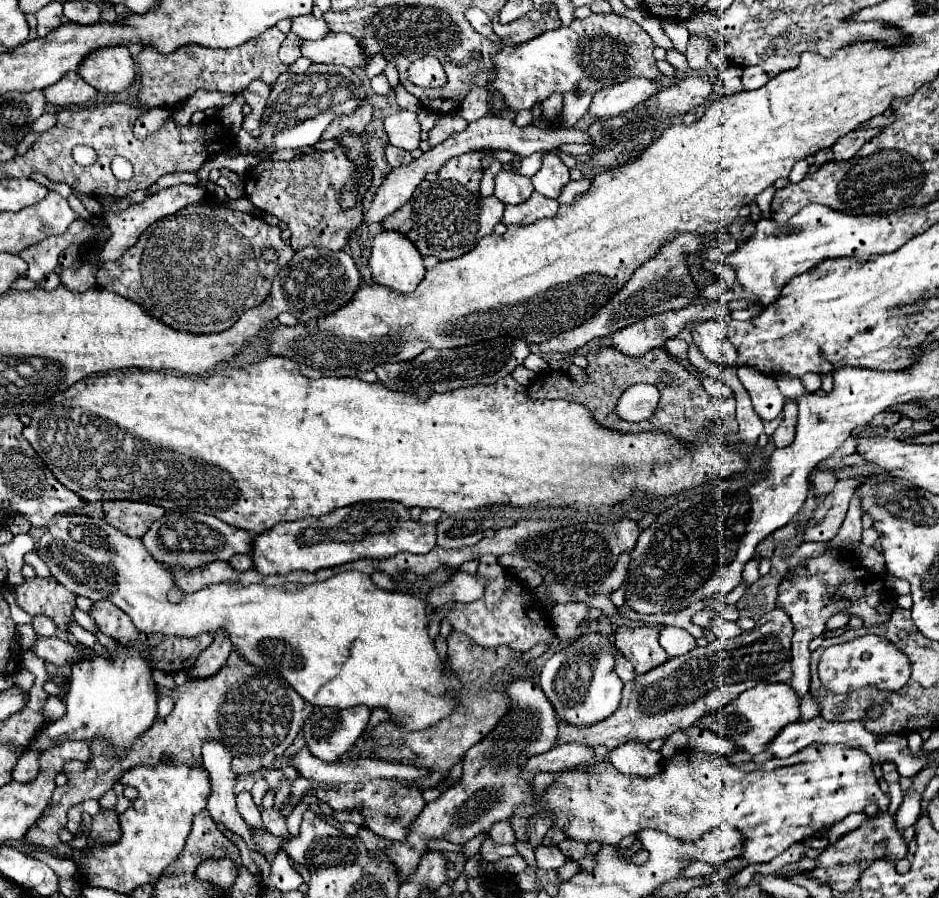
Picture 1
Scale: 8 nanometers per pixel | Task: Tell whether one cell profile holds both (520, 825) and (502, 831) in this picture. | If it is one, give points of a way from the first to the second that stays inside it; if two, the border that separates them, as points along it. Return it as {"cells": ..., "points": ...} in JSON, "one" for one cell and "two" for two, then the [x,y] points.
{"cells":"two","points":[[511,819],[511,824],[514,828],[514,833],[517,840]]}

